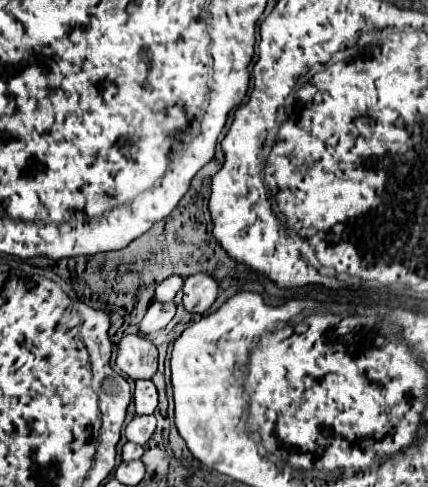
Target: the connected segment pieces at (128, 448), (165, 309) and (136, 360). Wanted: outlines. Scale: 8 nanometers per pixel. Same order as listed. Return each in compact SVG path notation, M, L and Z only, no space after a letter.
M126 443L126 445L122 447L122 459L124 459L124 461L140 459L142 453L144 453L144 447L140 447L140 445L136 445L136 443Z
M168 301L168 303L152 303L140 323L140 333L142 335L150 335L154 331L160 331L168 325L168 321L172 321L176 313L176 303Z
M140 333L124 335L118 345L116 367L132 379L152 379L158 369L158 349Z

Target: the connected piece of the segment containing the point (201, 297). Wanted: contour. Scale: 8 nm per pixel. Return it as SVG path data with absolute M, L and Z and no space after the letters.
M196 273L190 275L184 283L184 307L190 313L204 313L210 309L210 305L216 301L218 295L218 283L208 273Z

